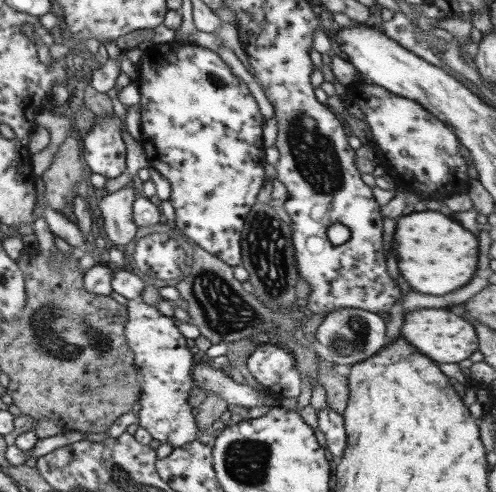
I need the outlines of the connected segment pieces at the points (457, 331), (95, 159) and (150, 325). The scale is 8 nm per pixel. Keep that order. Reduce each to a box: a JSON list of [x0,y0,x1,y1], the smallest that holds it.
[[400,308,480,364],[83,117,126,178],[124,296,198,448]]

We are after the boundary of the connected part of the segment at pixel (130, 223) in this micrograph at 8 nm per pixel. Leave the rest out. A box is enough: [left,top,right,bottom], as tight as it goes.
[94,187,139,248]

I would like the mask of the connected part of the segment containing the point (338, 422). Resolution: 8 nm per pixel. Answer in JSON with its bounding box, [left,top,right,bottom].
[317,405,347,464]

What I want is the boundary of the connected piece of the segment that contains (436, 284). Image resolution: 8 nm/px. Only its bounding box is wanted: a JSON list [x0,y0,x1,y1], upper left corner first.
[391,209,479,296]

